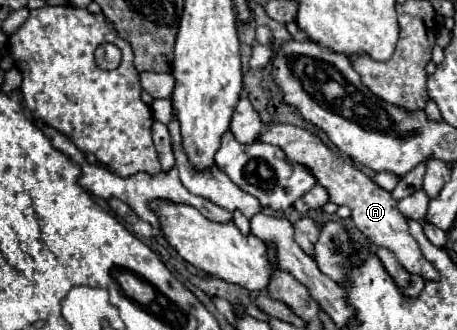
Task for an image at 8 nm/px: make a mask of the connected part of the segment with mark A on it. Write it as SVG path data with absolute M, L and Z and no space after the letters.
M274 123L268 131L264 131L260 135L260 141L270 143L270 145L278 145L286 157L290 161L302 163L308 169L312 169L316 181L320 185L324 185L330 191L330 201L336 205L346 205L352 209L352 219L354 225L378 247L386 247L390 249L398 261L404 265L406 271L410 273L418 273L422 275L426 281L438 279L436 269L422 257L420 247L416 243L414 237L410 237L408 231L408 219L398 211L396 201L392 199L392 195L388 191L384 191L382 187L378 187L366 173L362 173L360 169L352 167L352 163L344 157L340 157L338 153L334 153L332 149L328 149L316 133L296 127L296 125L282 125L282 123Z

